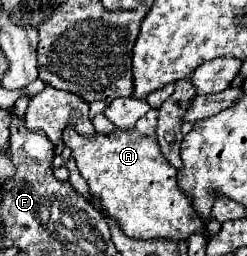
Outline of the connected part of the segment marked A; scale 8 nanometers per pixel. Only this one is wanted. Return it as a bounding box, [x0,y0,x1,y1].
[63,124,205,240]

